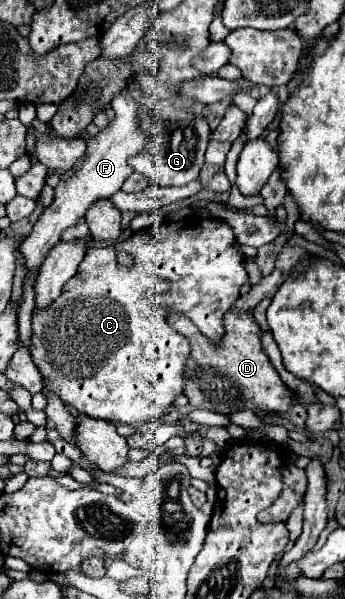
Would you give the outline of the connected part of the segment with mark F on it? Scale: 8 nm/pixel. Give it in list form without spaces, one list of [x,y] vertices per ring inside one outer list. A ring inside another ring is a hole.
[[[122,91],[120,95],[116,95],[112,99],[112,109],[116,113],[114,121],[104,131],[100,131],[96,137],[88,139],[86,155],[80,161],[76,161],[76,165],[72,169],[68,169],[66,173],[60,175],[60,181],[54,187],[54,203],[48,209],[44,209],[44,213],[36,221],[32,233],[22,243],[22,253],[26,257],[28,271],[40,269],[44,255],[48,255],[48,251],[60,241],[60,233],[64,229],[76,225],[78,219],[84,217],[84,211],[94,201],[104,199],[104,197],[108,199],[116,191],[120,191],[122,183],[132,173],[132,167],[128,167],[128,157],[136,155],[136,151],[140,151],[140,149],[144,149],[144,141],[148,141],[148,137],[138,129],[136,103],[132,103],[132,99],[128,99],[124,93],[126,91]]]

